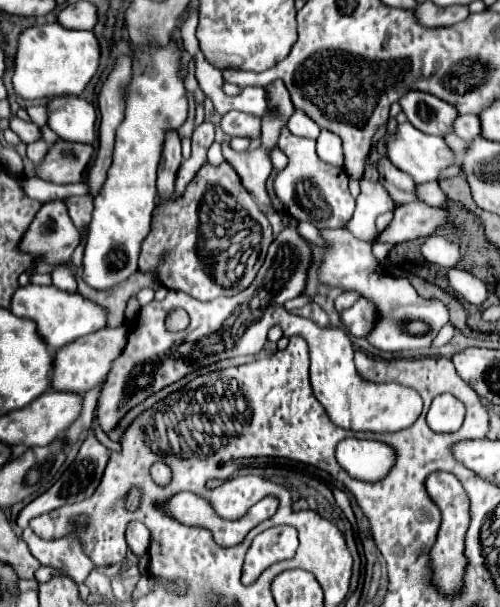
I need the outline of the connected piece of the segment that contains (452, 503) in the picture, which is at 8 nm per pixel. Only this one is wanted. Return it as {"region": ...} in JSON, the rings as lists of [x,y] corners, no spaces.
{"region":[[[437,471],[437,473],[429,475],[425,487],[427,487],[429,497],[435,501],[435,505],[441,511],[441,527],[439,527],[439,533],[437,533],[437,543],[435,543],[435,549],[431,549],[435,583],[439,583],[439,587],[443,591],[455,591],[459,587],[459,581],[461,581],[461,575],[463,575],[463,569],[465,569],[463,537],[465,537],[467,527],[469,527],[467,493],[465,493],[463,485],[459,483],[459,479],[455,475],[445,473],[445,471]]]}

